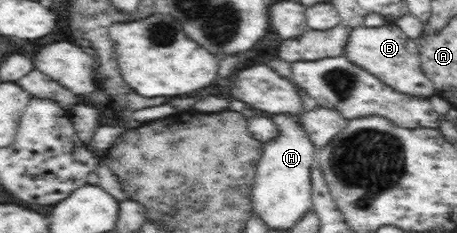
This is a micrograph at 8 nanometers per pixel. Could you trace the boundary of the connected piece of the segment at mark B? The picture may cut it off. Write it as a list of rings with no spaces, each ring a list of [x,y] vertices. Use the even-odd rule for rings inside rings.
[[[395,23],[383,27],[359,26],[349,33],[349,41],[343,46],[345,46],[345,56],[351,62],[361,69],[366,69],[396,91],[426,98],[435,95],[435,87],[425,76],[420,65],[418,38],[408,37]]]

